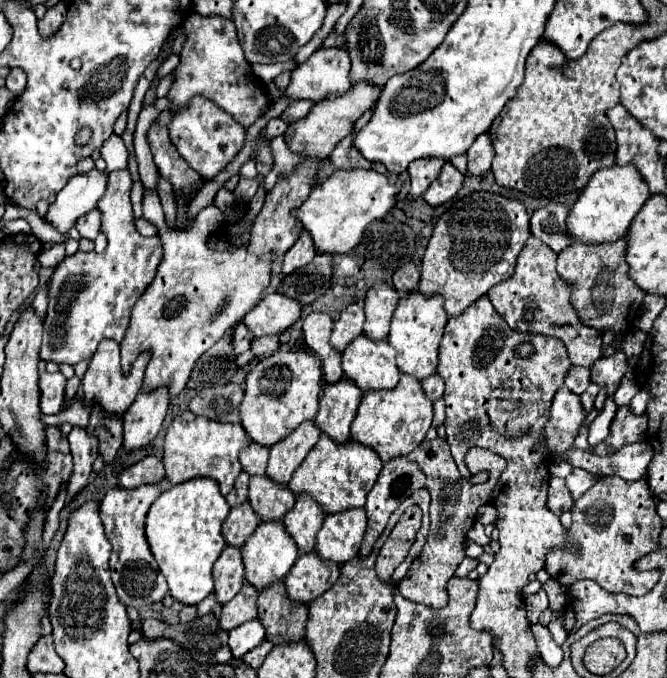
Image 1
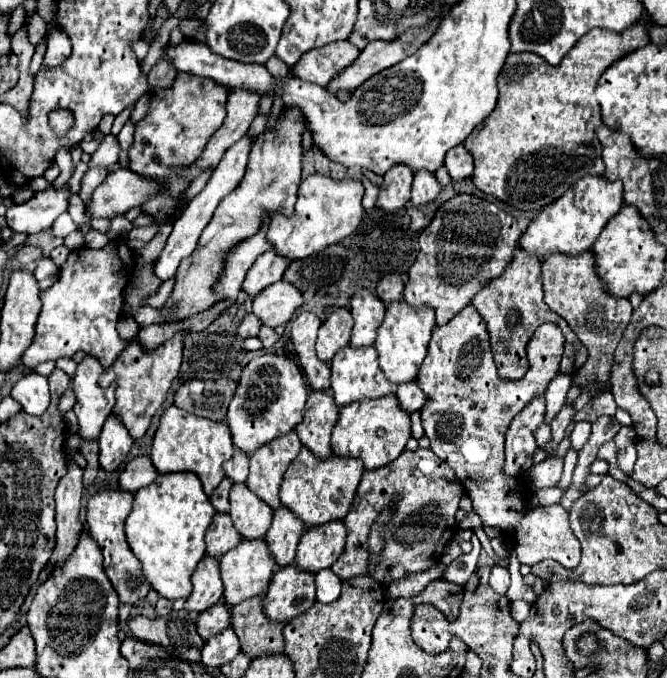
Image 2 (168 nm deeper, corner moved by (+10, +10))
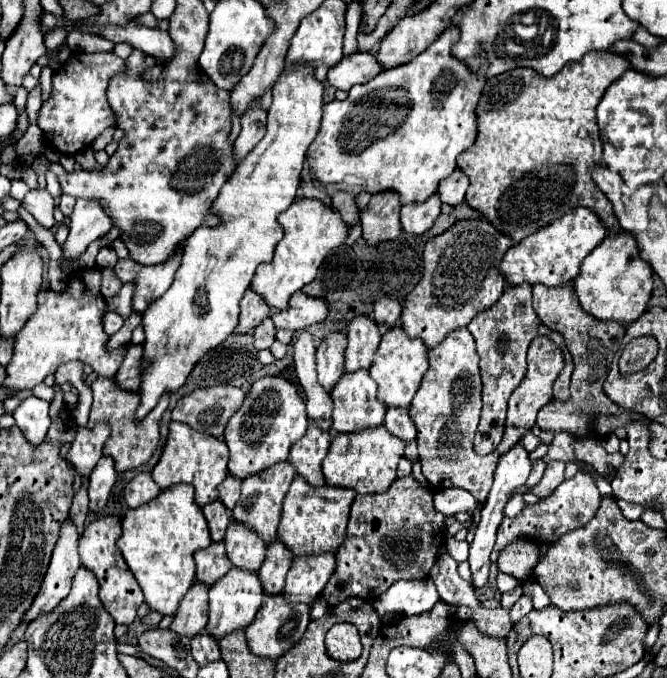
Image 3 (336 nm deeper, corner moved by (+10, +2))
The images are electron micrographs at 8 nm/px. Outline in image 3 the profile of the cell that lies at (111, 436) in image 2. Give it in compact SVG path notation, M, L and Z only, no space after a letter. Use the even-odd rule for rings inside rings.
M103 456L101 462L97 462L95 470L91 472L89 478L89 512L99 512L105 508L109 492L115 484L115 466L113 466L113 458Z

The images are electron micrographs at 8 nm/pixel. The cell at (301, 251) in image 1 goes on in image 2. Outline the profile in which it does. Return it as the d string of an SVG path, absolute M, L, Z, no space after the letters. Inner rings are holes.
M265 252L261 254L255 264L251 266L251 270L247 272L247 278L243 282L243 290L247 290L249 294L257 294L263 288L267 288L269 284L275 284L283 278L285 268L289 266L289 262L285 262L285 258L277 258L277 254Z

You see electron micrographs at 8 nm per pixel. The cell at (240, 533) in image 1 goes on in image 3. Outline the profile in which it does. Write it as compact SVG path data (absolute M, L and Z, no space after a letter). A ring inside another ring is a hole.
M215 542L205 550L199 550L195 554L195 564L197 564L197 572L195 572L195 580L203 582L207 586L213 586L219 578L223 578L229 568L231 562L225 556L225 546L223 542Z

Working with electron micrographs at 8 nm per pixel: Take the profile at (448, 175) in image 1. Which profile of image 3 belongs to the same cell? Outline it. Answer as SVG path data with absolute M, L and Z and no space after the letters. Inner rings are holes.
M433 194L423 204L401 208L401 228L409 234L417 234L417 236L425 234L433 226L439 214L441 214L441 200L437 198L437 194Z

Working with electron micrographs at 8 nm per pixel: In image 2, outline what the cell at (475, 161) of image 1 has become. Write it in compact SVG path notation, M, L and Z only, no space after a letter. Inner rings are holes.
M465 144L455 146L453 150L449 150L449 154L445 156L445 166L449 170L449 176L453 180L463 180L469 178L473 174L473 156L469 154L469 150L465 150Z

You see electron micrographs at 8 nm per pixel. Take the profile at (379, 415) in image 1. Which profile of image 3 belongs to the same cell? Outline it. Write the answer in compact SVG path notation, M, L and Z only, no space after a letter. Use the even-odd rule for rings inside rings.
M383 424L375 430L361 430L357 434L335 434L323 460L325 484L351 488L357 494L381 494L395 482L395 470L403 450L405 442L391 436Z

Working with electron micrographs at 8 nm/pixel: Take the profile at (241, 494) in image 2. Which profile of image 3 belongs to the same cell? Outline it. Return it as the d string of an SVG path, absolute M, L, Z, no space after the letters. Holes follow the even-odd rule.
M231 522L225 534L225 554L235 568L257 572L265 558L265 542L239 522Z

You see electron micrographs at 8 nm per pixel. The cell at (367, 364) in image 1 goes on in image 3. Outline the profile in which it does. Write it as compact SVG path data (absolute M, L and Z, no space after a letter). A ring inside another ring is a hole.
M367 370L345 374L331 390L333 430L341 434L375 428L385 418L385 406L375 396L377 386Z

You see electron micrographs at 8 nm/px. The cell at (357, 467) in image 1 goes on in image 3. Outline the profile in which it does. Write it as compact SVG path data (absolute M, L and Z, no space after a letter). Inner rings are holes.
M297 476L291 482L291 488L283 502L283 514L277 530L277 538L293 552L293 556L315 556L325 552L337 552L345 540L345 528L349 522L349 510L353 504L355 492L345 488L321 486L313 488Z

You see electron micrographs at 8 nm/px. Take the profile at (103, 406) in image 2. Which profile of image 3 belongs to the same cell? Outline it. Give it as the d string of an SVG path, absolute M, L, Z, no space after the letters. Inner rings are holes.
M99 424L93 430L87 430L87 428L77 430L77 438L71 444L71 450L65 456L65 460L73 466L73 470L81 478L91 476L93 466L103 456L101 450L103 450L103 444L105 444L107 436L109 436L109 428L105 424Z

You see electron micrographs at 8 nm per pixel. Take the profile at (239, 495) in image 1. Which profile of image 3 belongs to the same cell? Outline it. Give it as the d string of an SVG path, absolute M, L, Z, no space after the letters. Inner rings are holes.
M219 500L211 502L207 506L203 506L203 514L207 518L209 524L209 532L211 532L211 540L213 542L221 542L225 536L225 530L231 522L231 510L227 510Z

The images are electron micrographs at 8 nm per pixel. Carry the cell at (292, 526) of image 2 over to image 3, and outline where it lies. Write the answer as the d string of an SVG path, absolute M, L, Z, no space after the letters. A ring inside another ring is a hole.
M275 540L273 544L267 546L265 562L263 562L261 570L257 572L265 594L273 596L273 594L283 592L285 576L287 576L287 570L291 568L291 562L293 562L293 554L285 548L285 544Z

